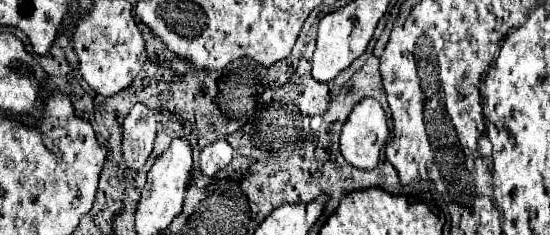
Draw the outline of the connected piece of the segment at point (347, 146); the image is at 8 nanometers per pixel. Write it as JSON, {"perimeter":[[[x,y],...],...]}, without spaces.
{"perimeter":[[[362,99],[346,119],[340,135],[344,159],[358,169],[374,169],[380,149],[388,139],[384,109],[376,99]]]}

